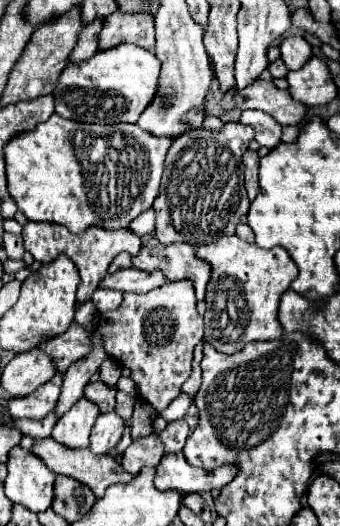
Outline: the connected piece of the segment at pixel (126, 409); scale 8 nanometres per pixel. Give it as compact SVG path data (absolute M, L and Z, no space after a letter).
M118 391L118 395L116 395L116 409L114 411L126 421L126 419L132 417L132 409L134 409L134 397L124 393L124 391Z

